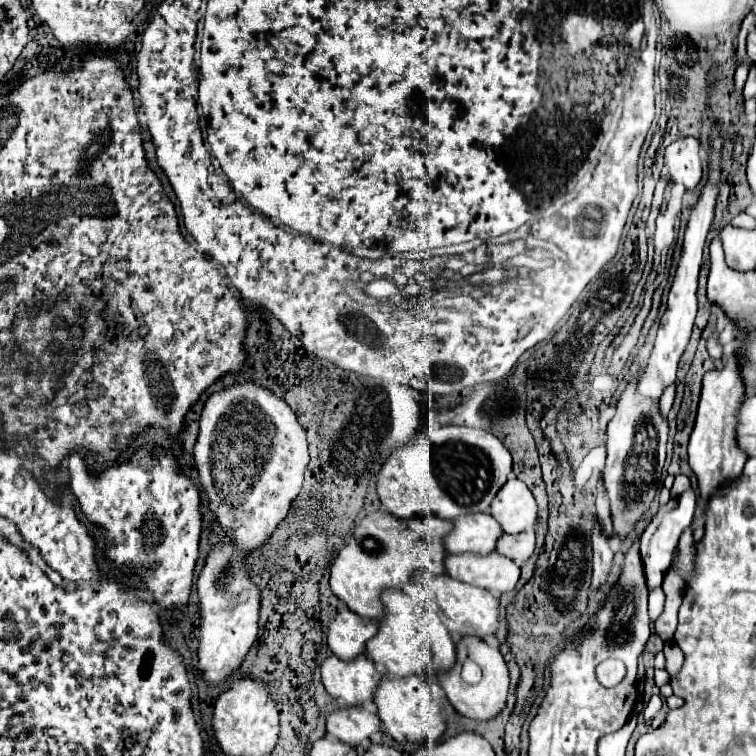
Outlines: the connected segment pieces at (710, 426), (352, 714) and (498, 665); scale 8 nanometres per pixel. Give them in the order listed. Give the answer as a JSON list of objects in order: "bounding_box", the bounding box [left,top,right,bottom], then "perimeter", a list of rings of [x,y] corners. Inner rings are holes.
[{"bounding_box":[689,352,747,500],"perimeter":[[[731,352],[725,354],[723,364],[719,368],[713,368],[703,376],[697,420],[689,438],[689,466],[697,476],[703,500],[707,500],[713,494],[713,490],[717,490],[725,480],[735,478],[743,472],[747,452],[737,442],[737,424],[739,424],[737,416],[743,406],[743,400],[745,400],[745,382],[741,374],[741,364],[737,354]]]},{"bounding_box":[327,706,381,746],"perimeter":[[[361,706],[337,710],[327,718],[327,734],[349,746],[359,746],[377,732],[381,732],[379,716]]]},{"bounding_box":[439,638,509,720],"perimeter":[[[465,638],[465,642],[457,642],[457,662],[449,674],[441,674],[439,678],[441,688],[445,690],[451,706],[465,718],[471,720],[493,720],[495,716],[501,714],[501,710],[507,704],[507,694],[509,694],[509,668],[499,652],[499,648],[489,646],[487,642],[477,642],[477,638]],[[473,660],[481,666],[483,678],[479,684],[467,684],[461,680],[461,666],[463,662]]]}]

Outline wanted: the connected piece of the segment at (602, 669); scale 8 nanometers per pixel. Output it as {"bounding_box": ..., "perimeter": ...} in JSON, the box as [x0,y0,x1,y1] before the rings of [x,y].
{"bounding_box":[597,660,625,686],"perimeter":[[[605,660],[597,666],[597,678],[603,686],[617,686],[625,676],[625,664],[621,660]]]}

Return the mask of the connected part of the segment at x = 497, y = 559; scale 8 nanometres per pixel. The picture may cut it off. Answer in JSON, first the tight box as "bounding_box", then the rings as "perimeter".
{"bounding_box":[445,552,521,598],"perimeter":[[[497,552],[485,558],[473,554],[449,554],[445,558],[445,568],[451,578],[489,590],[495,598],[515,590],[521,574],[515,562]]]}

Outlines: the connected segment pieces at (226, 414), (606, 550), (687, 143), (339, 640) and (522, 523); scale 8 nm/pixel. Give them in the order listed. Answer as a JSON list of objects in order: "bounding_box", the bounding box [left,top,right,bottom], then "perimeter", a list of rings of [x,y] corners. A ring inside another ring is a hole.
[{"bounding_box":[195,376,307,556],"perimeter":[[[243,376],[235,380],[233,386],[223,388],[207,398],[199,420],[199,438],[195,444],[199,482],[211,500],[211,510],[215,512],[219,524],[245,556],[253,548],[265,544],[275,526],[287,516],[289,504],[297,498],[301,490],[307,462],[307,432],[299,424],[289,404],[277,398],[265,386]]]},{"bounding_box":[591,532,613,592],"perimeter":[[[593,532],[593,562],[595,562],[593,584],[591,584],[593,592],[597,592],[599,586],[607,580],[607,576],[611,572],[611,560],[613,560],[613,552],[611,552],[607,540],[603,538],[601,532]]]},{"bounding_box":[665,138,703,190],"perimeter":[[[681,138],[667,146],[665,166],[669,182],[685,186],[685,190],[695,190],[701,182],[703,164],[701,164],[701,146],[697,138]]]},{"bounding_box":[327,608,377,662],"perimeter":[[[341,608],[335,616],[335,620],[329,624],[327,632],[327,646],[329,650],[341,658],[343,662],[351,662],[357,656],[365,654],[365,644],[377,634],[377,624],[359,618],[347,608]]]},{"bounding_box":[491,478,537,534],"perimeter":[[[509,478],[491,504],[491,516],[501,522],[505,534],[521,534],[535,526],[537,502],[525,482]]]}]

